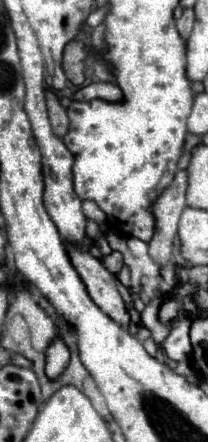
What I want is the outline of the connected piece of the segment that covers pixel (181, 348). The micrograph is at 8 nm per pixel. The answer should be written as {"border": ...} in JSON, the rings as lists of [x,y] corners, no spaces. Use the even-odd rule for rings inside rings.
{"border":[[[184,316],[174,320],[174,328],[168,334],[168,338],[162,342],[166,354],[170,360],[182,362],[188,360],[192,354],[192,344],[190,344],[190,326],[192,326],[192,318]]]}

